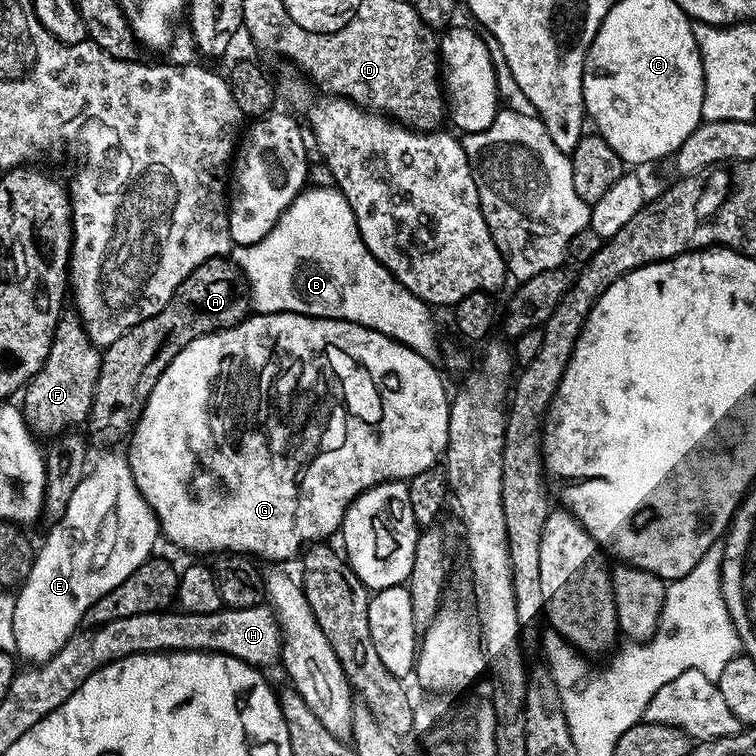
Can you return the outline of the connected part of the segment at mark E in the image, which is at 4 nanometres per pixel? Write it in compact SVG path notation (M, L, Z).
M108 460L104 464L104 469L100 473L89 471L85 475L82 482L78 482L78 490L70 498L70 503L66 505L66 514L62 514L60 520L55 521L51 525L52 528L48 532L48 537L44 540L44 545L38 548L35 553L32 569L30 574L24 579L23 584L20 585L18 591L15 593L16 605L14 606L14 642L16 643L15 655L21 661L27 662L29 665L35 666L38 664L45 664L54 653L62 650L62 646L66 646L66 642L75 634L81 627L80 619L83 621L88 615L90 606L94 606L94 602L98 602L98 598L102 598L102 594L110 594L110 590L114 590L114 586L118 586L122 582L126 582L126 578L130 578L130 574L134 574L134 570L138 570L138 566L145 564L147 560L153 555L152 552L156 548L156 539L161 539L162 533L160 531L160 523L157 522L152 508L144 501L144 496L136 489L135 482L132 481L131 471L116 468L116 464L112 460Z

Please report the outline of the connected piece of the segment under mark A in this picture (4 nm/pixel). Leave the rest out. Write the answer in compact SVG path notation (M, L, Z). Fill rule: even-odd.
M217 258L202 262L174 290L170 302L150 318L138 322L122 338L103 349L98 370L98 382L94 390L92 403L93 441L101 440L112 444L129 435L130 429L137 421L142 405L152 393L154 382L166 370L166 366L194 338L211 332L219 332L240 323L250 312L250 300L246 295L244 273L228 258Z

